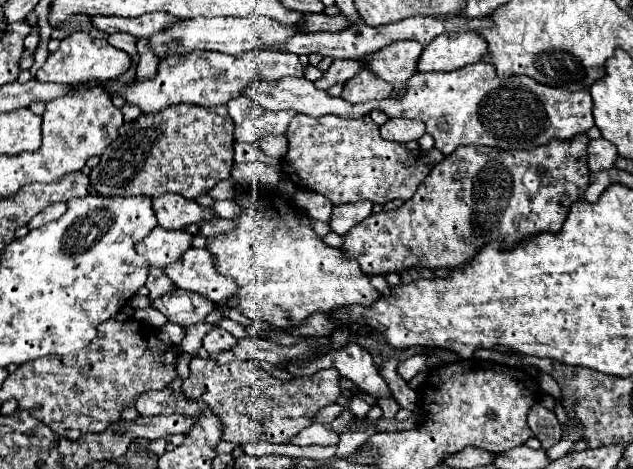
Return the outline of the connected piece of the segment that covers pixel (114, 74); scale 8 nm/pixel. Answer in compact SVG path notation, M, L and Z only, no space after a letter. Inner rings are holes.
M73 33L61 41L61 47L47 57L45 65L37 69L39 81L53 81L61 85L77 85L91 79L113 81L131 67L131 59L125 51L111 47L105 39L93 39L89 33Z

